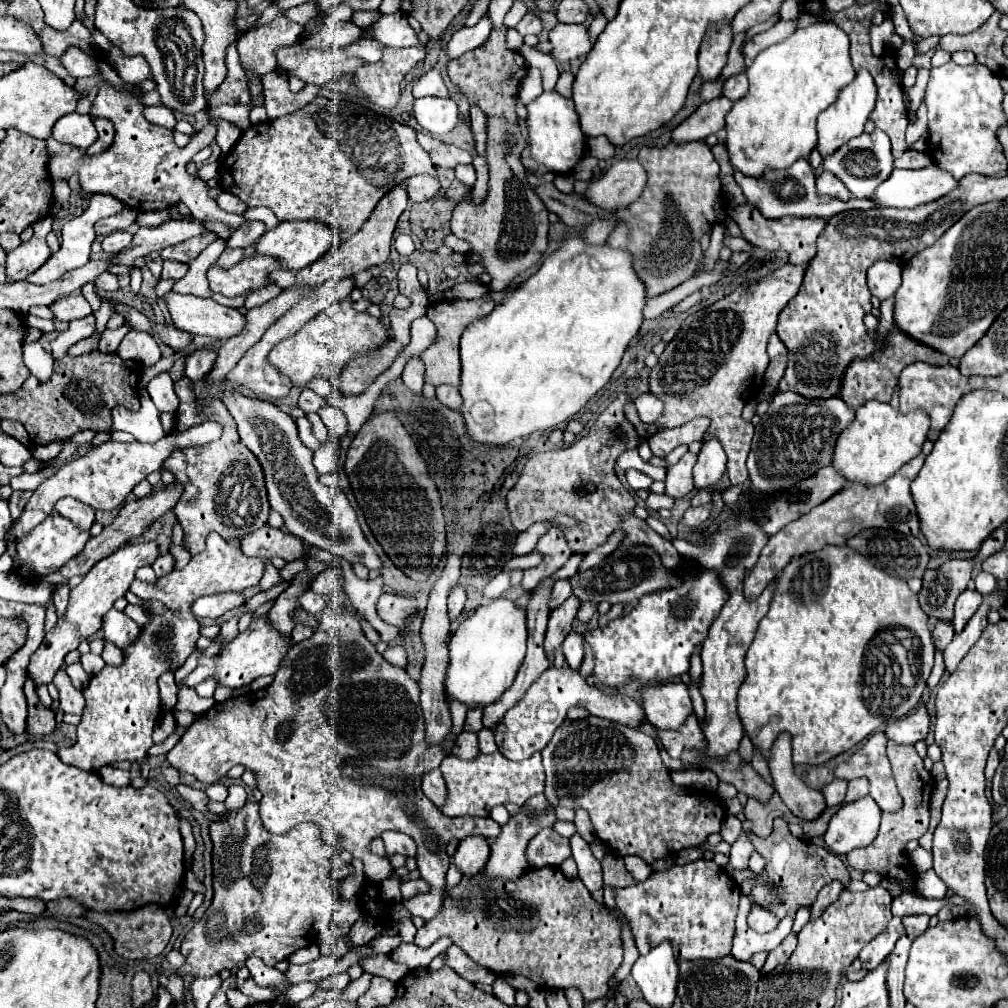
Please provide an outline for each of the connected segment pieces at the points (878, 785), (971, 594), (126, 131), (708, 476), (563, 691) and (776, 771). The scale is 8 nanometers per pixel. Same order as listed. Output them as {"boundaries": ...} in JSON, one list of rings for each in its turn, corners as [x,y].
{"boundaries":[[[[882,731],[872,733],[848,761],[836,767],[834,775],[844,781],[866,777],[870,785],[870,797],[880,805],[882,811],[894,813],[900,809],[902,797],[896,789],[890,761],[886,757],[886,743],[888,737]]],[[[966,589],[956,599],[956,613],[954,613],[954,631],[956,633],[960,633],[966,627],[972,613],[976,613],[976,609],[980,607],[980,601],[982,601],[982,595],[978,591],[970,591],[970,589]]],[[[70,47],[62,57],[64,67],[74,77],[96,77],[100,81],[100,89],[92,107],[92,117],[108,117],[116,125],[116,141],[112,147],[100,155],[82,155],[80,149],[72,145],[62,145],[54,139],[48,139],[48,153],[50,153],[50,165],[48,171],[52,177],[72,177],[72,173],[78,173],[80,177],[80,195],[88,193],[108,193],[116,199],[120,199],[124,205],[136,209],[136,211],[158,211],[168,209],[178,203],[184,203],[195,219],[200,221],[220,221],[230,231],[236,231],[246,219],[242,215],[230,215],[224,209],[216,205],[216,201],[208,195],[208,185],[202,179],[196,179],[186,173],[184,165],[190,161],[190,157],[200,151],[202,147],[208,147],[212,139],[216,137],[216,127],[208,123],[202,127],[184,149],[174,145],[172,131],[154,123],[148,123],[142,115],[144,105],[136,95],[128,95],[122,91],[116,91],[108,81],[104,81],[96,69],[96,61],[88,55],[84,55],[80,49]]],[[[716,439],[706,441],[694,465],[694,489],[718,483],[724,471],[726,471],[726,453],[722,445]]],[[[568,665],[548,667],[540,675],[540,681],[536,681],[526,691],[524,699],[506,713],[504,721],[498,727],[492,729],[498,751],[512,761],[524,761],[532,753],[542,751],[544,745],[548,745],[548,741],[552,739],[558,725],[566,719],[566,711],[574,705],[582,705],[596,717],[604,717],[604,719],[622,723],[622,725],[628,725],[632,729],[638,729],[640,723],[644,721],[644,711],[640,709],[640,705],[634,699],[630,699],[626,695],[602,693],[602,689],[598,689],[596,685],[588,685],[586,679],[578,671],[568,669]]],[[[786,733],[776,739],[776,745],[772,747],[772,759],[768,765],[774,779],[774,789],[782,797],[786,807],[792,811],[792,815],[802,821],[818,819],[820,813],[826,809],[824,795],[816,789],[810,789],[794,775],[792,747],[790,737]]]]}

